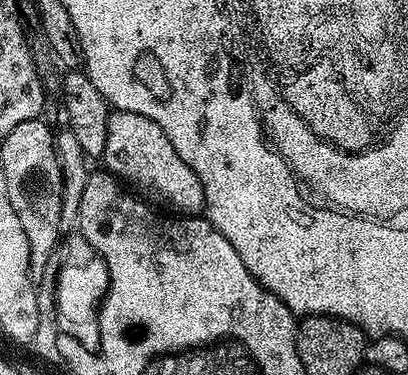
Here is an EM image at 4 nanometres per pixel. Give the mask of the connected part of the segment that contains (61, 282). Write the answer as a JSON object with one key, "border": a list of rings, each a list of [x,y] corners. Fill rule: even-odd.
{"border":[[[70,234],[66,241],[63,251],[65,247],[69,264],[60,271],[55,280],[58,332],[79,341],[90,341],[91,338],[94,340],[98,336],[97,319],[100,315],[101,300],[109,290],[109,270],[97,251],[81,234]]]}

